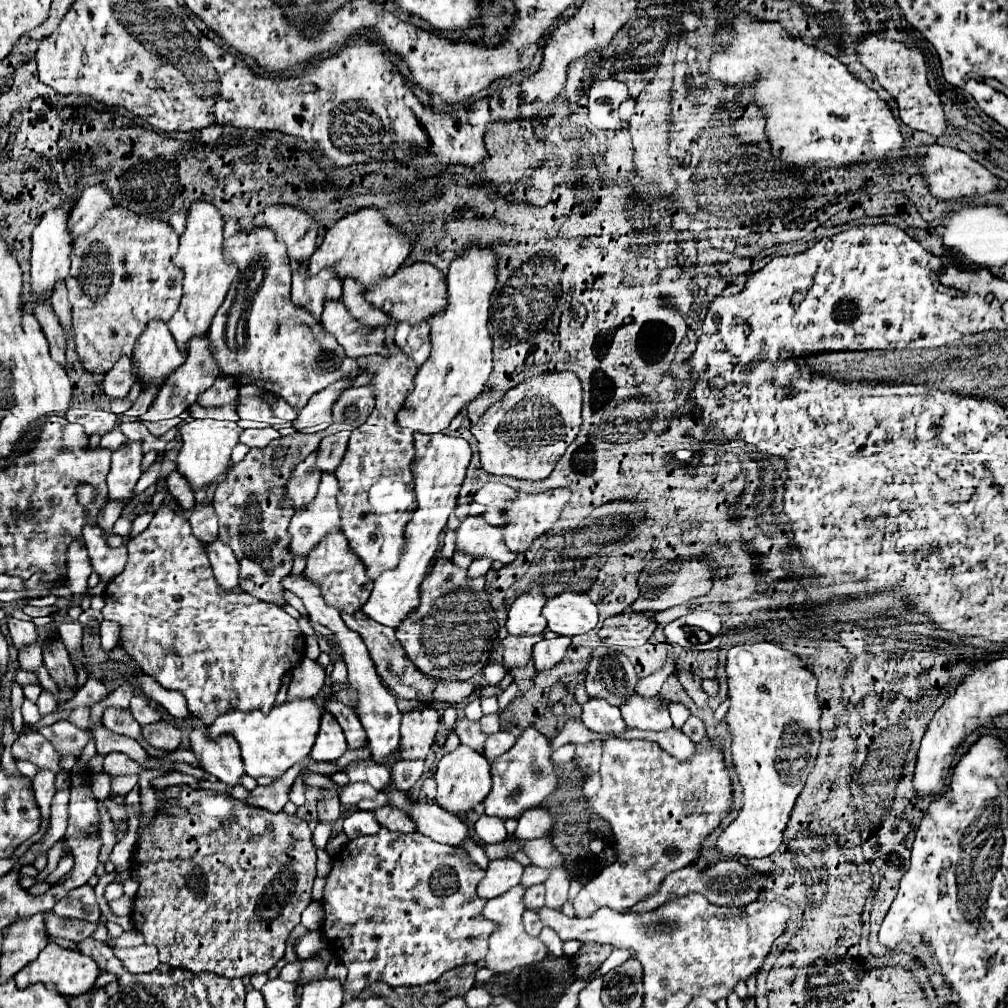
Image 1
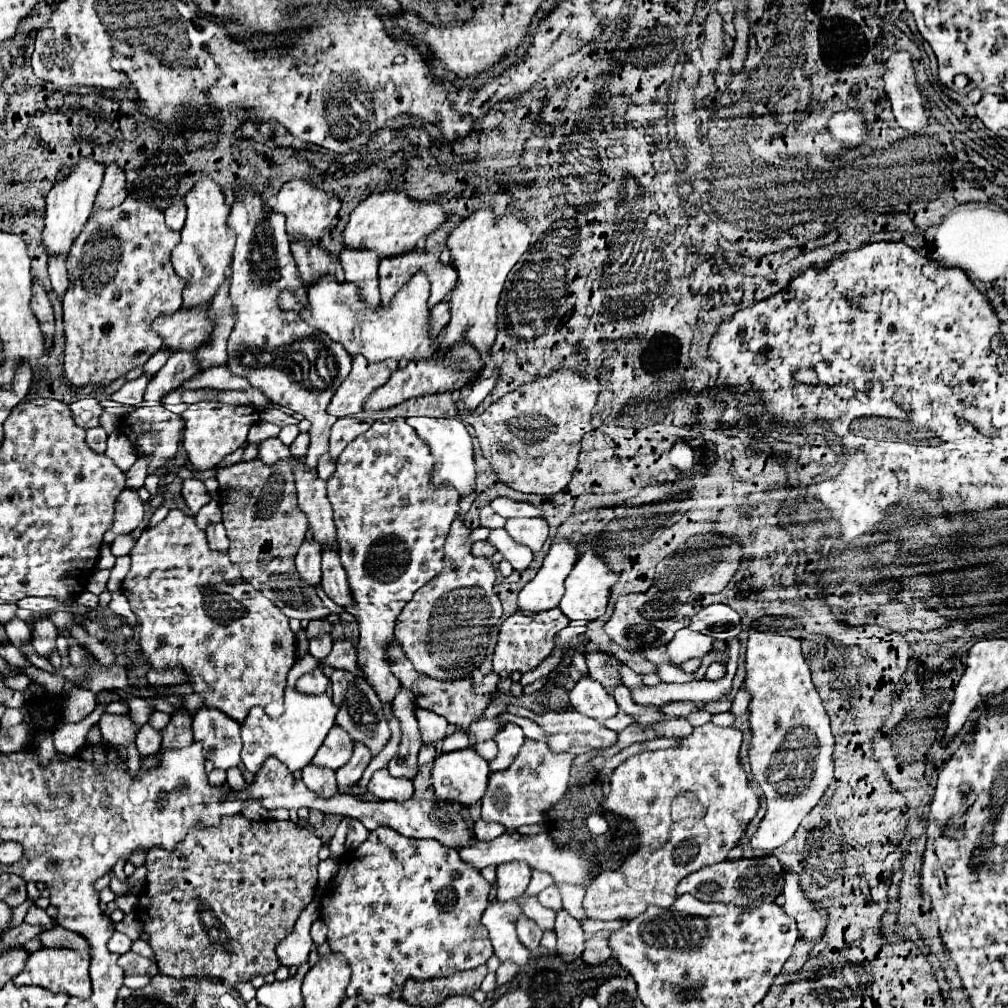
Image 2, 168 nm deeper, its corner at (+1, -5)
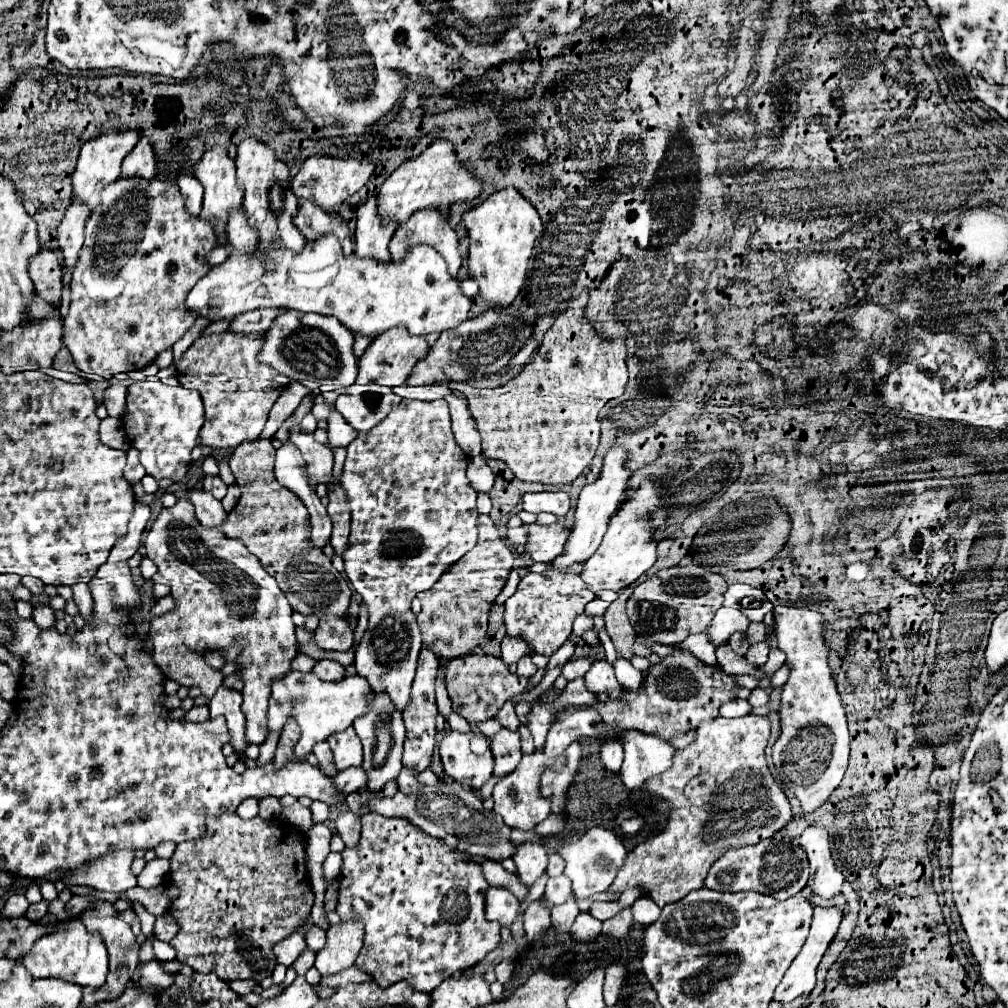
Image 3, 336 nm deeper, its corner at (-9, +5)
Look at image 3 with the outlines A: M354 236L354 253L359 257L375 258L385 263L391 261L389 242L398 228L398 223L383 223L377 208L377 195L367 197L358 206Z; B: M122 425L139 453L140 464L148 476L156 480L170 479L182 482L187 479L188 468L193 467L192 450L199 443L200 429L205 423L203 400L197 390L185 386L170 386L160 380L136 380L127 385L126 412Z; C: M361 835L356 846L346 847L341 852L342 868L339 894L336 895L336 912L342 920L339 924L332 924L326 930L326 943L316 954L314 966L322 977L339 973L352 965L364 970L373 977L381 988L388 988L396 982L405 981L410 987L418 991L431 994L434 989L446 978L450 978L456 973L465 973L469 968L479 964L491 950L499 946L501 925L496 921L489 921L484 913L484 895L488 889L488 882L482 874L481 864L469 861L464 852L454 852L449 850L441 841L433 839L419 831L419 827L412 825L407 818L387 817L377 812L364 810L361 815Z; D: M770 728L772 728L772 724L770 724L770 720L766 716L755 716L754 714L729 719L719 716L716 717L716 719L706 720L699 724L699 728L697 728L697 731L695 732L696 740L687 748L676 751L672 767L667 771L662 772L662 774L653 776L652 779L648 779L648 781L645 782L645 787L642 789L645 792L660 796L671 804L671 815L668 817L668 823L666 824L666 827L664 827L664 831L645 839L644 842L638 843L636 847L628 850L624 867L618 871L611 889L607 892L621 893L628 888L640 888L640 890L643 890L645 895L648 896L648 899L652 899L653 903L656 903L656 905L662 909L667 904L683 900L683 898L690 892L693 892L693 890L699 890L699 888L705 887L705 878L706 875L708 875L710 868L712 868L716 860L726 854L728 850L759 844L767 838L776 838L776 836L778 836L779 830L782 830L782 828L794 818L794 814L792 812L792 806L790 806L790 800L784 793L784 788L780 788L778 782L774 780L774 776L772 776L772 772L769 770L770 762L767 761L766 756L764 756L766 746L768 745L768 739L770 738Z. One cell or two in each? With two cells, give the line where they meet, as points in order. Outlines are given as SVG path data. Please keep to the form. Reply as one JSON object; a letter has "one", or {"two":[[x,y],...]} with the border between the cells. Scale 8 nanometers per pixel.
{"A":"one","B":"one","C":{"two":[[342,921],[355,918],[363,926],[363,941],[359,954],[354,960],[355,964]]},"D":"one"}

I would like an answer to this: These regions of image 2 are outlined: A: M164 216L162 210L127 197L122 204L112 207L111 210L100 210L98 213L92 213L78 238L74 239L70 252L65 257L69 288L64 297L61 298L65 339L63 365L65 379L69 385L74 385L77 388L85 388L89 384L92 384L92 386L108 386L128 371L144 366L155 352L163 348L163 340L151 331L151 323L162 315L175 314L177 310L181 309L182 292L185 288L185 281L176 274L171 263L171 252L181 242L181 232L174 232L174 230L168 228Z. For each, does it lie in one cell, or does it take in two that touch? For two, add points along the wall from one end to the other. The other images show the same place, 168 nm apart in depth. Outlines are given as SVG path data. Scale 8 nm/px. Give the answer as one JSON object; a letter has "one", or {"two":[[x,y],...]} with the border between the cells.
{"A":"one"}

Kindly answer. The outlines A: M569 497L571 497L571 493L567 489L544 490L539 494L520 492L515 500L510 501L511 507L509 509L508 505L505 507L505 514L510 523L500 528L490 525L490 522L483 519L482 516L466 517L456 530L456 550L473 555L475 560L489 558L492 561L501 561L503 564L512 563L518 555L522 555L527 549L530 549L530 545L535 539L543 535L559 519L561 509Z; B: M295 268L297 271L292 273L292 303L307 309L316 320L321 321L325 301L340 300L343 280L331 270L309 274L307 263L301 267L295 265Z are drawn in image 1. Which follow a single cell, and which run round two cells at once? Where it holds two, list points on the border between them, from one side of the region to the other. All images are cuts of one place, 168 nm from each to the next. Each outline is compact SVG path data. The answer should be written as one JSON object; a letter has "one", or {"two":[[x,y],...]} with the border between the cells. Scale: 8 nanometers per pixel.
{"A":{"two":[[500,528],[503,542],[517,555]]},"B":"one"}

